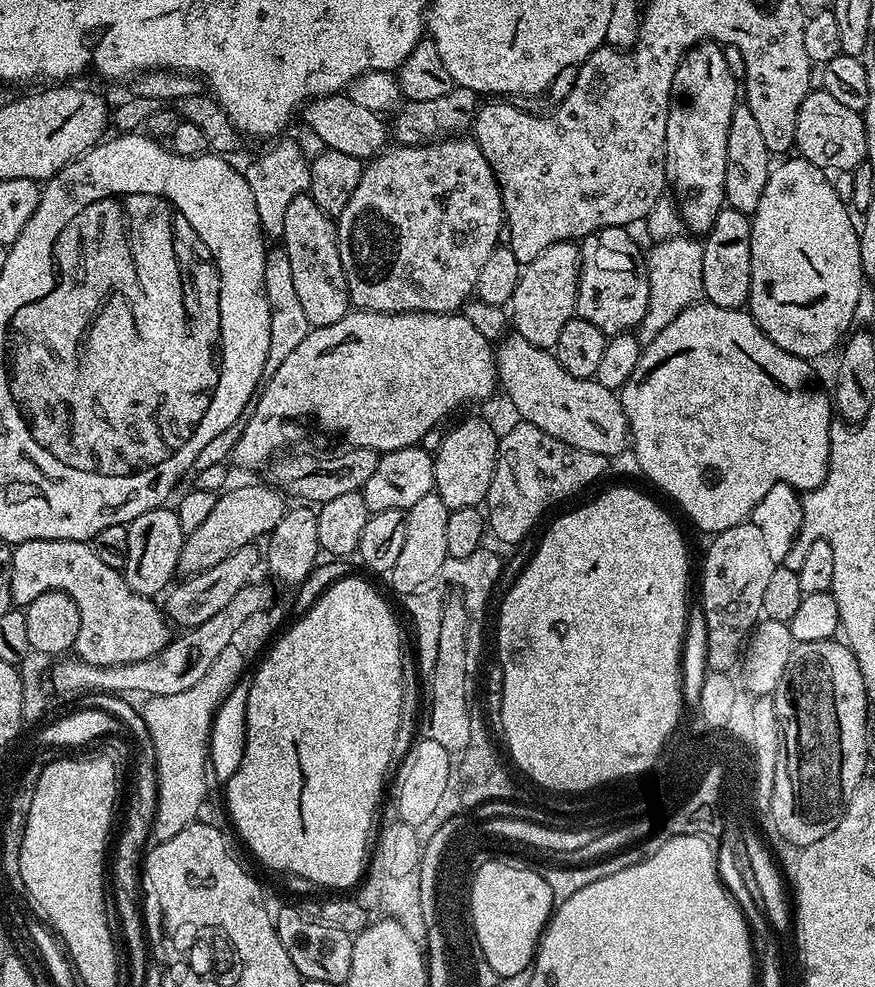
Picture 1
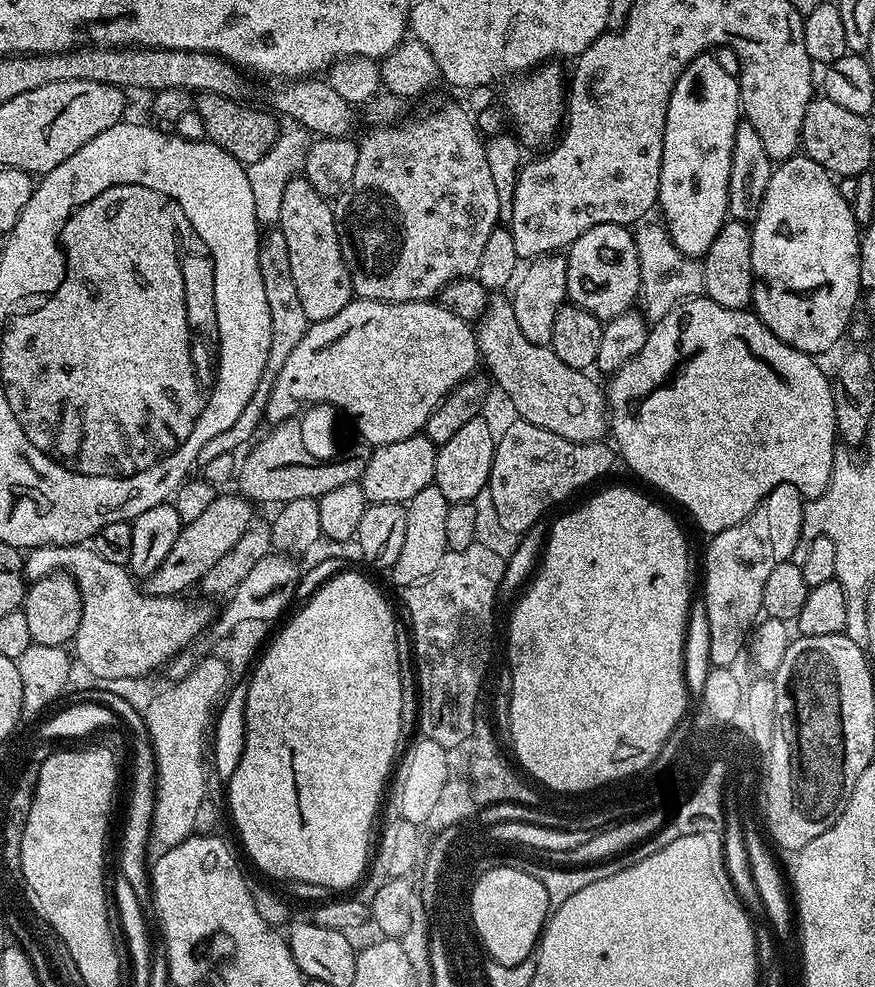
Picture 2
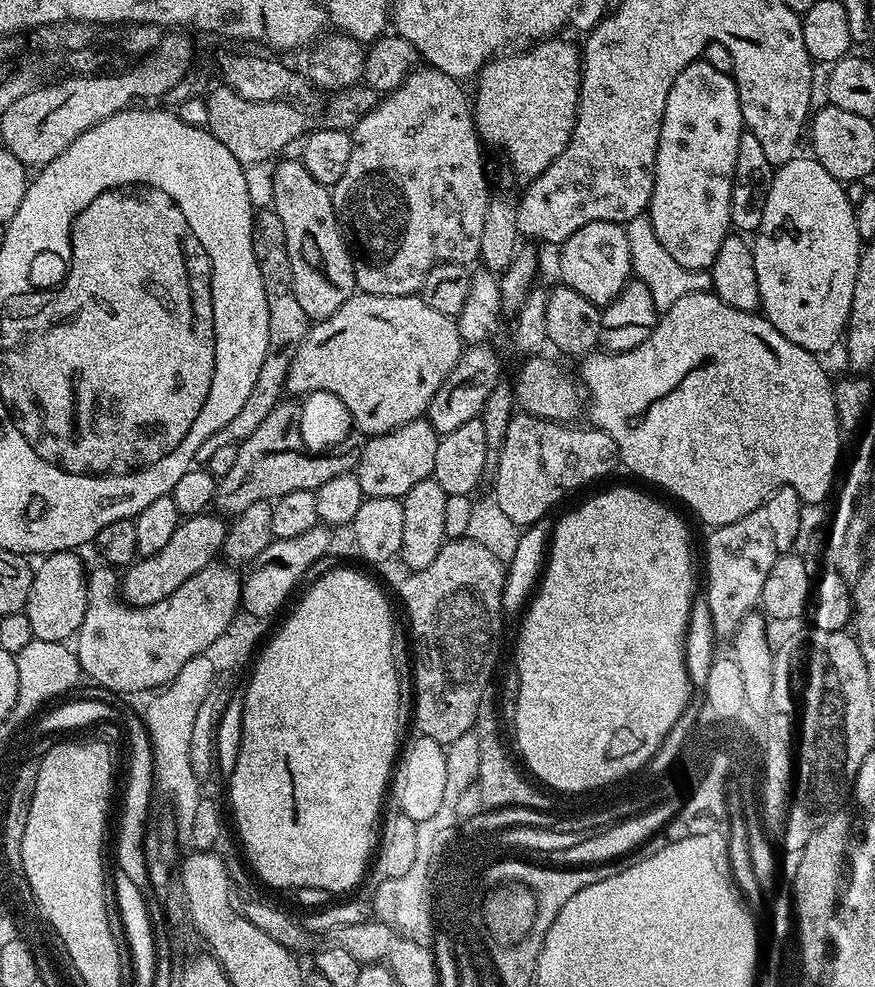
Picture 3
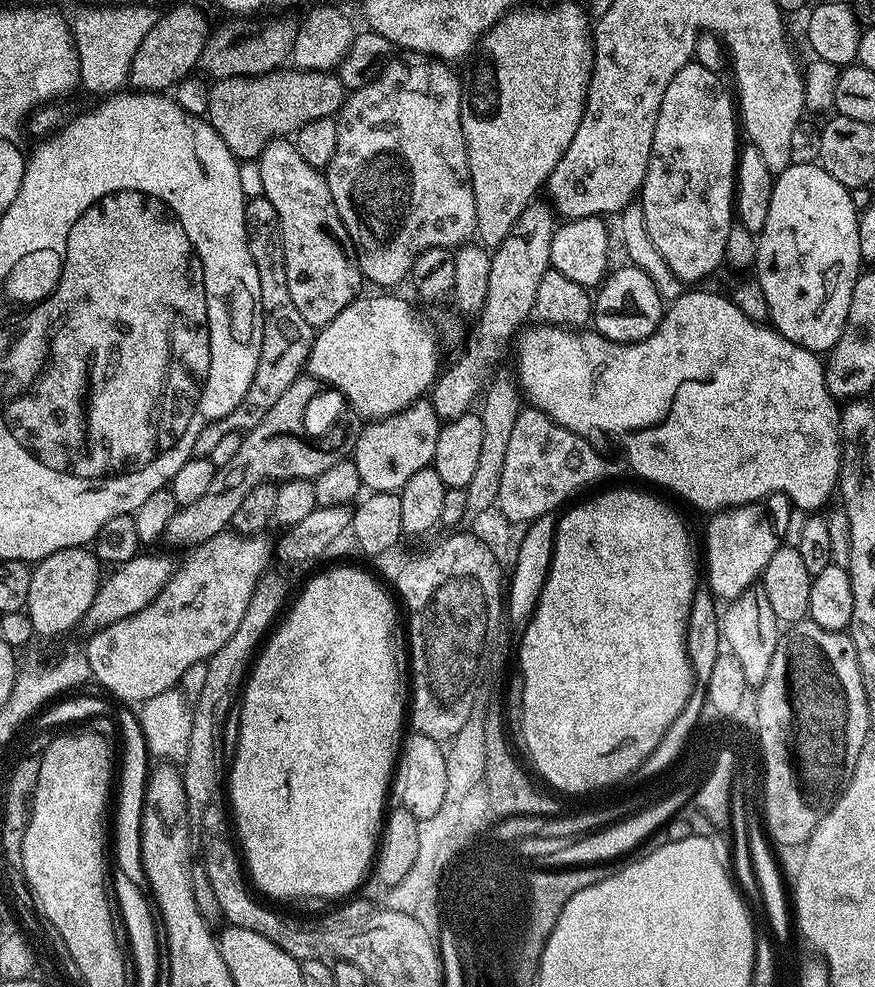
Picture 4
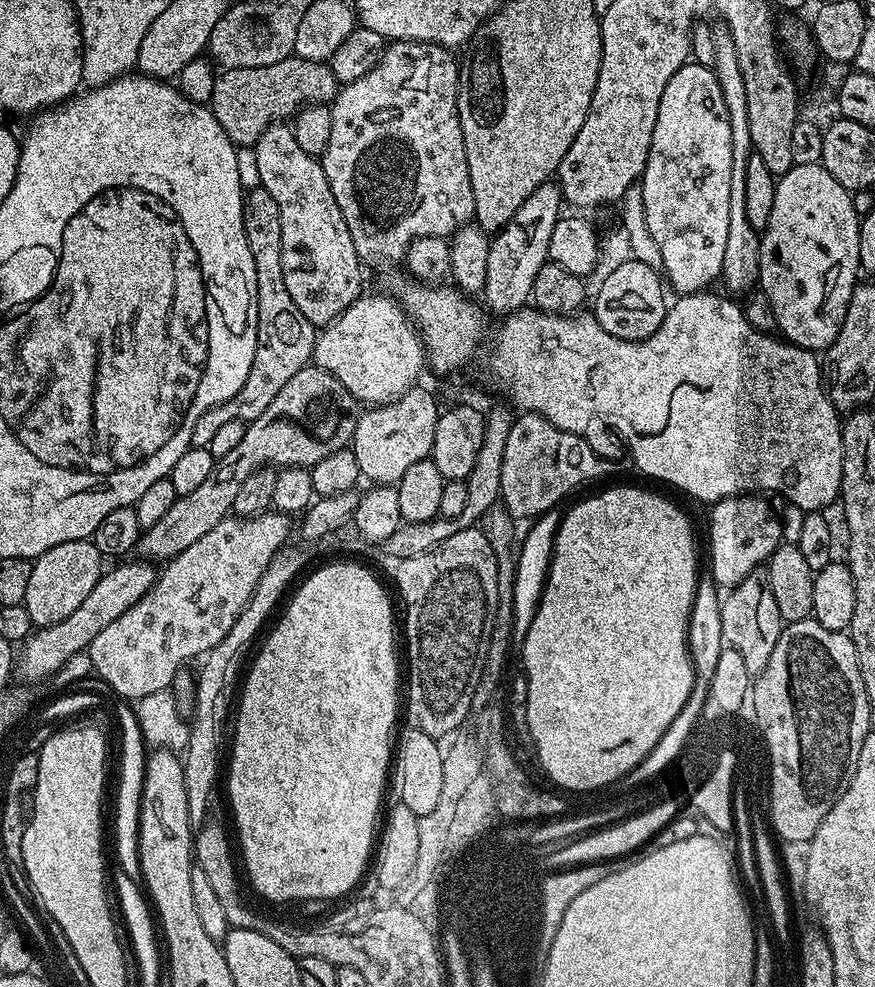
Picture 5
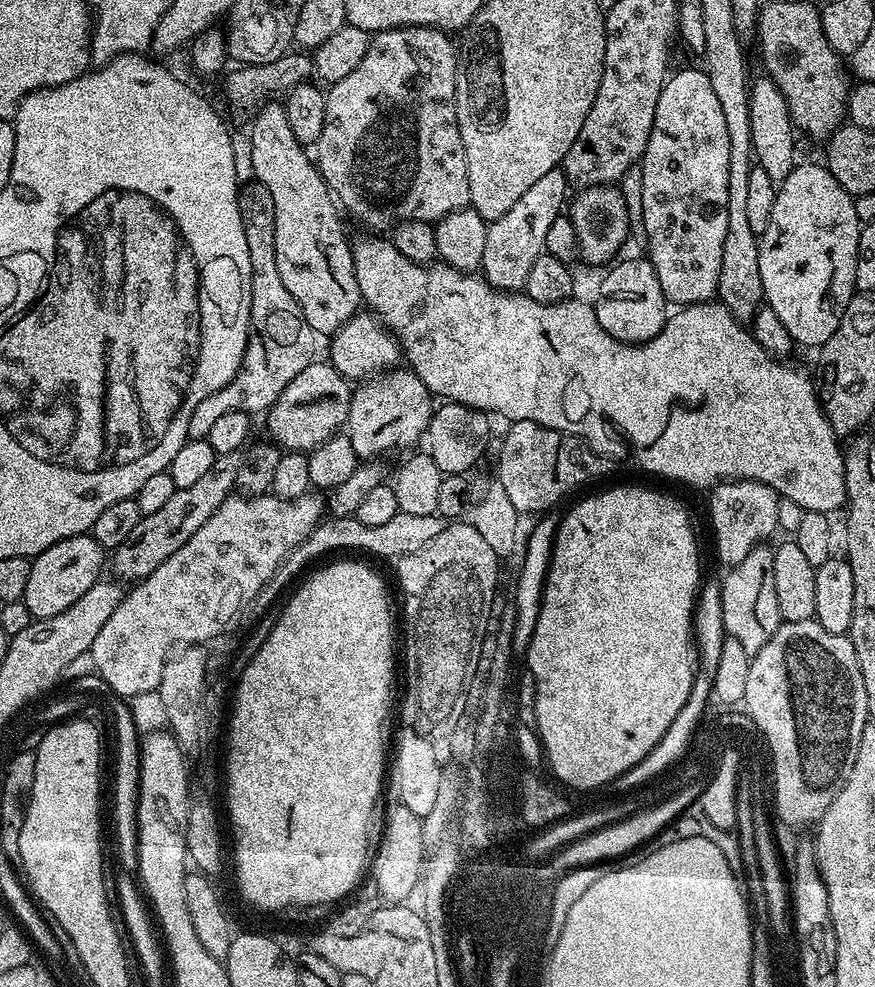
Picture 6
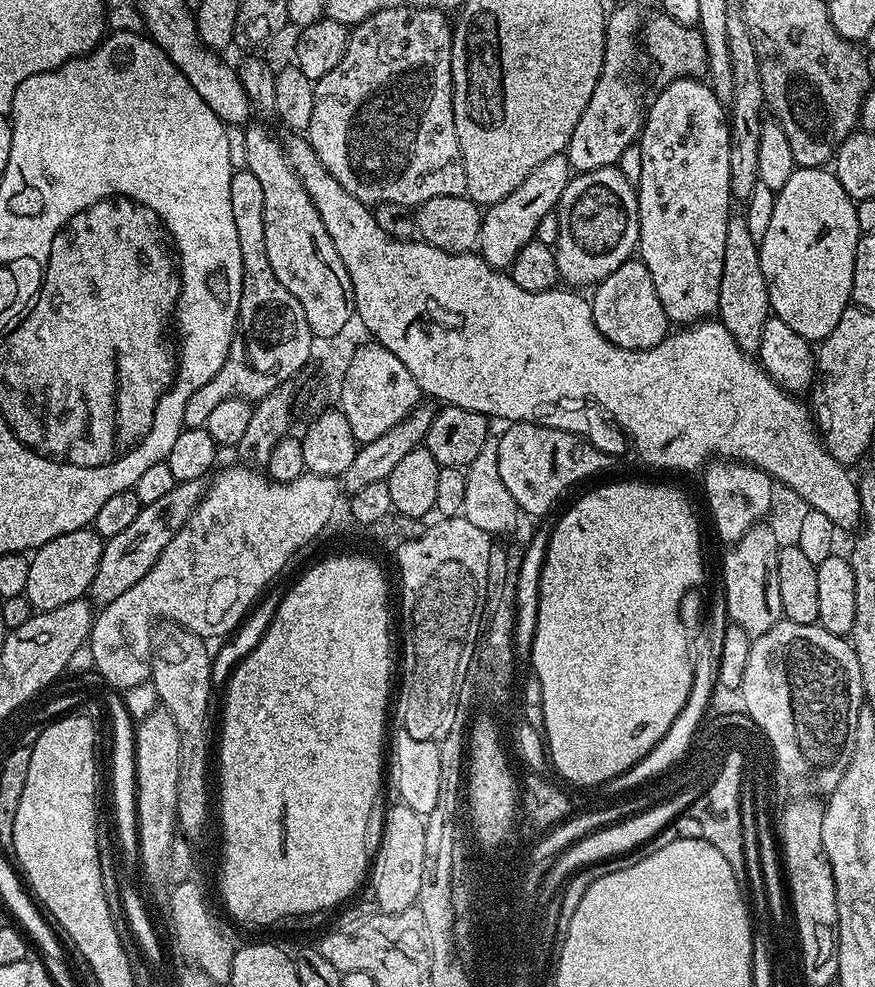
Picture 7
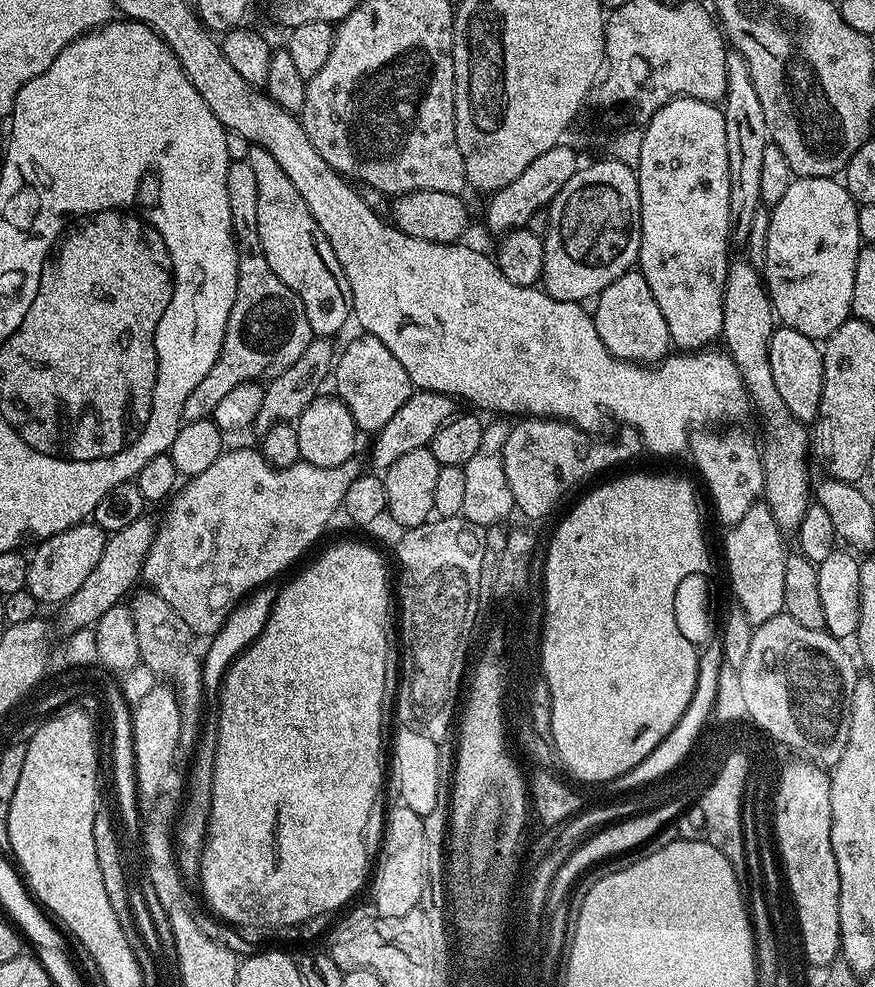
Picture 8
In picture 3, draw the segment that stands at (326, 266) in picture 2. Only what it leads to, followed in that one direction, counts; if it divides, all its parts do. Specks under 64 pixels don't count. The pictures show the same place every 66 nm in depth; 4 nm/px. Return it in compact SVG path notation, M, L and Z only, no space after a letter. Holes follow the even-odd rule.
M284 160L273 167L273 200L271 207L275 208L278 218L282 218L282 226L286 229L286 250L290 258L290 270L292 271L292 289L298 298L298 306L302 306L302 310L307 314L309 321L325 320L330 318L330 314L334 314L347 300L357 291L356 279L354 278L354 270L352 269L352 254L348 247L348 243L344 240L344 235L340 232L340 223L336 217L336 211L332 205L331 191L322 182L318 182L314 178L314 174L310 174L310 170L306 170L306 166L299 160Z

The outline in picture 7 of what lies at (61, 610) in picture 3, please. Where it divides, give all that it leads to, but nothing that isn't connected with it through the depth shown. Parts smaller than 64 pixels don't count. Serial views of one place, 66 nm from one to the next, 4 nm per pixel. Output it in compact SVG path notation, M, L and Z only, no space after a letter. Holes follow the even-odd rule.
M87 527L70 530L70 534L58 534L58 538L35 549L28 562L30 575L26 578L24 591L33 609L36 612L49 612L81 599L94 582L94 574L98 574L98 562L102 562L104 542L105 537Z

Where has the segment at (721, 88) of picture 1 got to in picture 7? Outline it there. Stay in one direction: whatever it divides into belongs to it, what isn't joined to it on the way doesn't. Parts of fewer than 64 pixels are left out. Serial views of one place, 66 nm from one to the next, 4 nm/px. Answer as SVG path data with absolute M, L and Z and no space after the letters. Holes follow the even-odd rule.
M689 78L686 80L674 80L663 85L664 89L656 96L656 101L651 101L650 107L647 109L644 118L644 130L640 134L638 146L642 150L642 178L636 189L636 197L638 198L638 214L640 215L640 243L638 245L639 259L644 261L646 270L650 270L650 278L654 278L654 290L658 290L658 302L662 302L662 310L667 314L669 321L676 326L687 326L690 324L699 324L701 321L715 317L717 315L716 307L718 306L718 286L722 282L722 254L726 250L726 226L728 225L728 217L730 209L728 207L734 204L734 197L730 190L730 142L732 141L732 130L730 127L729 117L726 115L726 105L714 94L714 90L703 79Z

